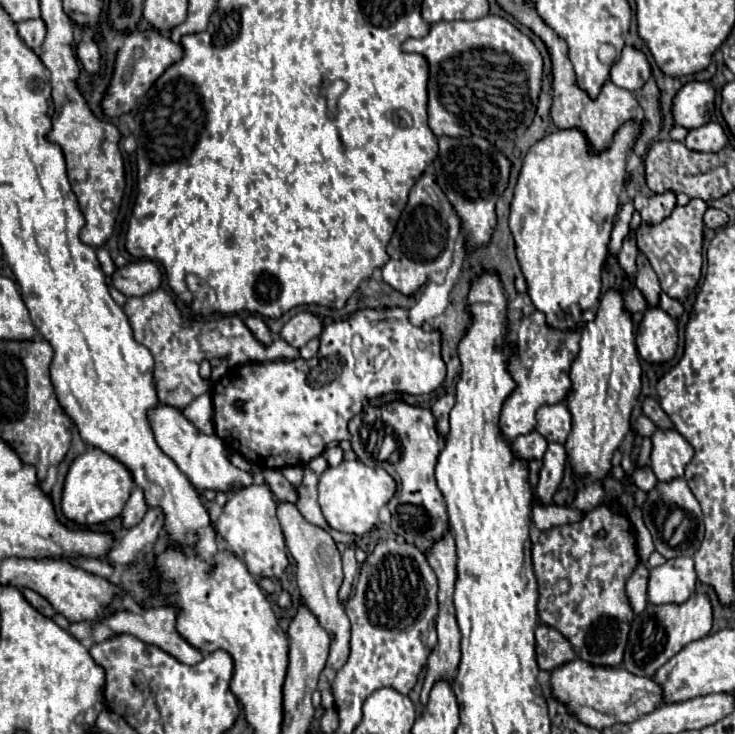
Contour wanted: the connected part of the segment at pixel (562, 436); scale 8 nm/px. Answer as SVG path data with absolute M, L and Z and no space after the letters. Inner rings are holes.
M564 402L554 406L542 406L536 414L536 430L548 440L548 442L560 442L564 444L570 430L572 430L572 418L570 410Z

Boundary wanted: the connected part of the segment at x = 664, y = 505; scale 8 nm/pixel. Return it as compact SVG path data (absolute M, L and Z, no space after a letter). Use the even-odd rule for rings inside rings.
M676 478L672 482L658 482L652 492L648 492L648 500L642 506L644 522L654 538L656 550L666 558L672 560L676 556L694 556L704 540L704 522L702 510L694 494L690 492L684 478ZM678 526L682 526L678 530Z

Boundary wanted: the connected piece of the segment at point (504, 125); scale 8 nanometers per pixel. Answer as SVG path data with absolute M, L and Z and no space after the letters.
M488 14L472 22L438 22L430 26L428 36L406 40L402 44L402 50L418 52L426 56L430 64L428 124L436 136L480 136L486 140L494 140L496 134L502 134L504 138L514 140L522 136L524 130L532 124L542 90L544 60L536 44L506 18Z

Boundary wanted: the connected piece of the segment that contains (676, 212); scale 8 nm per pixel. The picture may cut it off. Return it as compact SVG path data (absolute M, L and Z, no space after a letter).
M700 198L690 200L686 206L676 206L668 218L658 224L642 222L636 230L636 246L638 250L650 260L654 272L658 274L662 290L678 300L684 302L700 280L702 270L702 214L708 204Z

